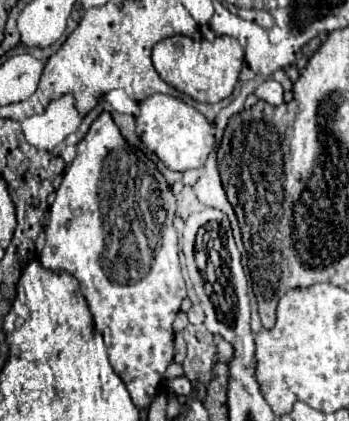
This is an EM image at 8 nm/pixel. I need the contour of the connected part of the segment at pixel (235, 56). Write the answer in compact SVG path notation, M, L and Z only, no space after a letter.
M172 36L154 46L152 62L158 76L166 84L174 86L178 92L194 98L196 102L214 104L232 94L240 76L244 52L238 40L230 36L220 36L214 42L208 42L208 40L194 42L192 38L186 38L186 36Z

